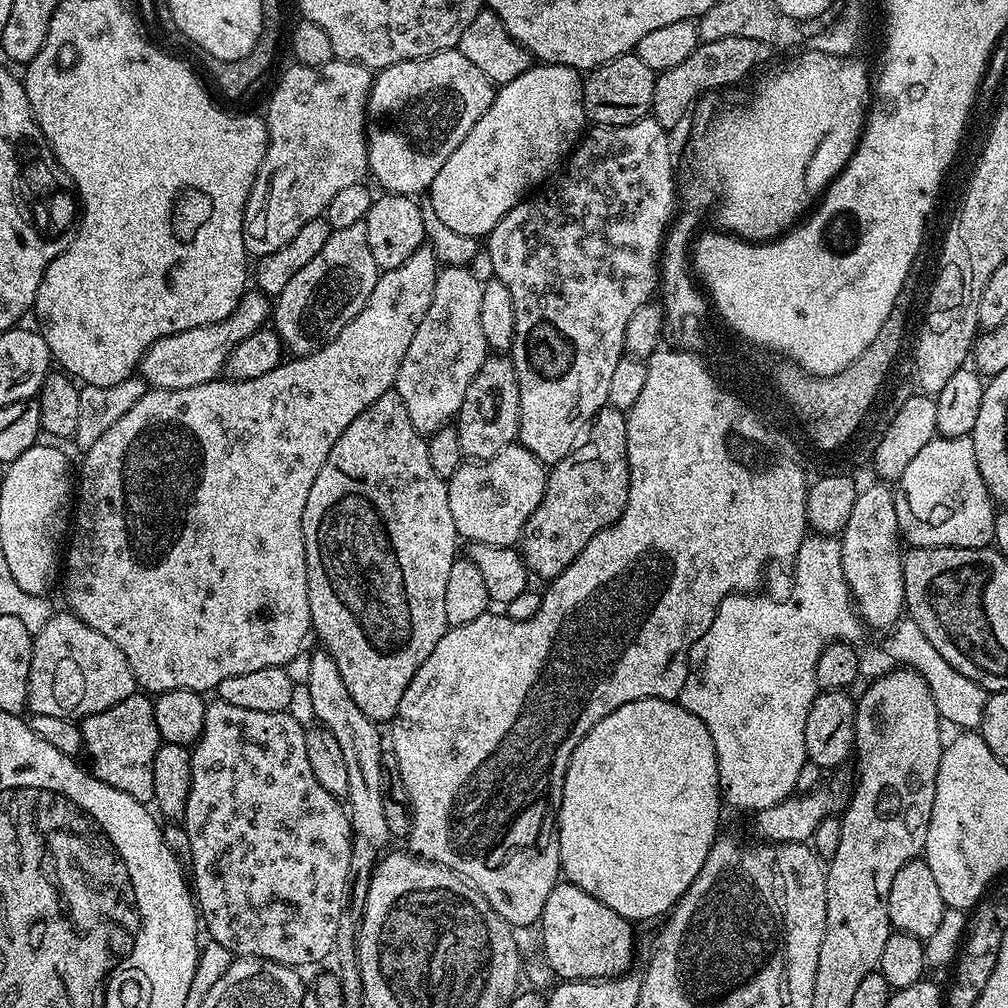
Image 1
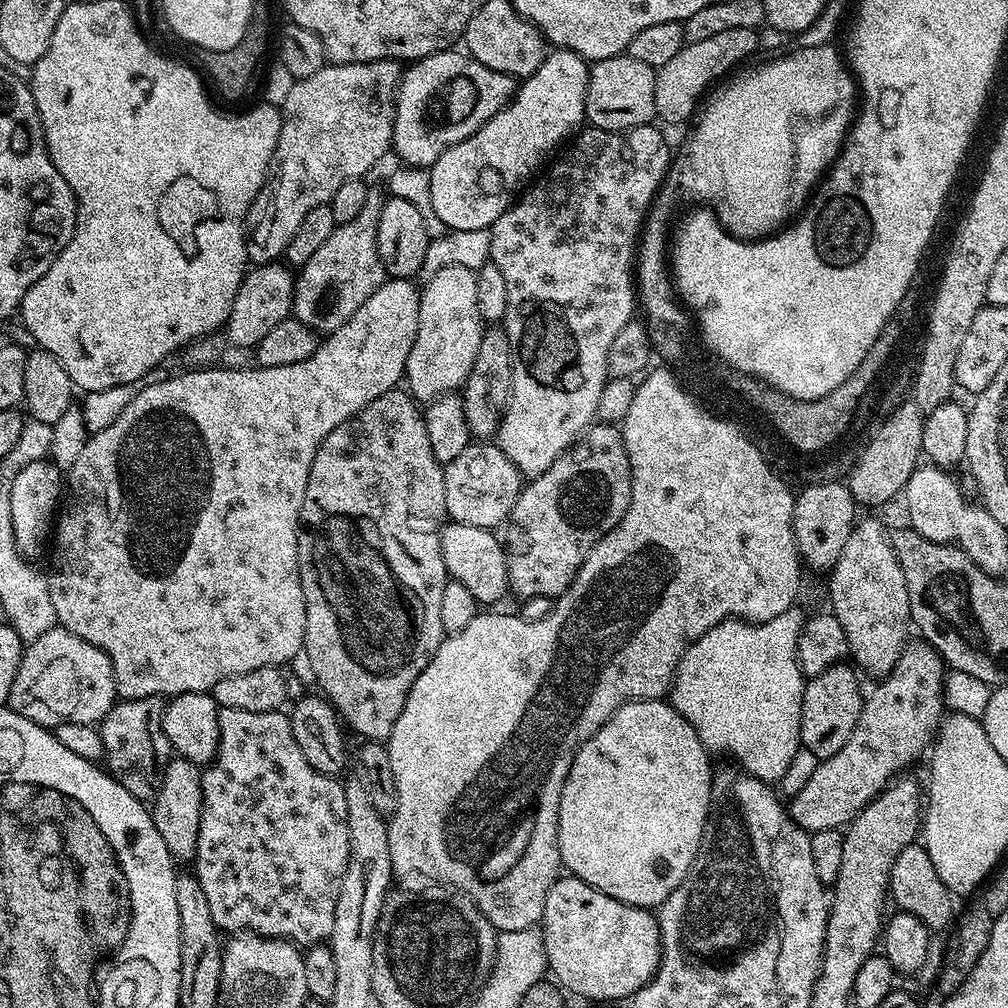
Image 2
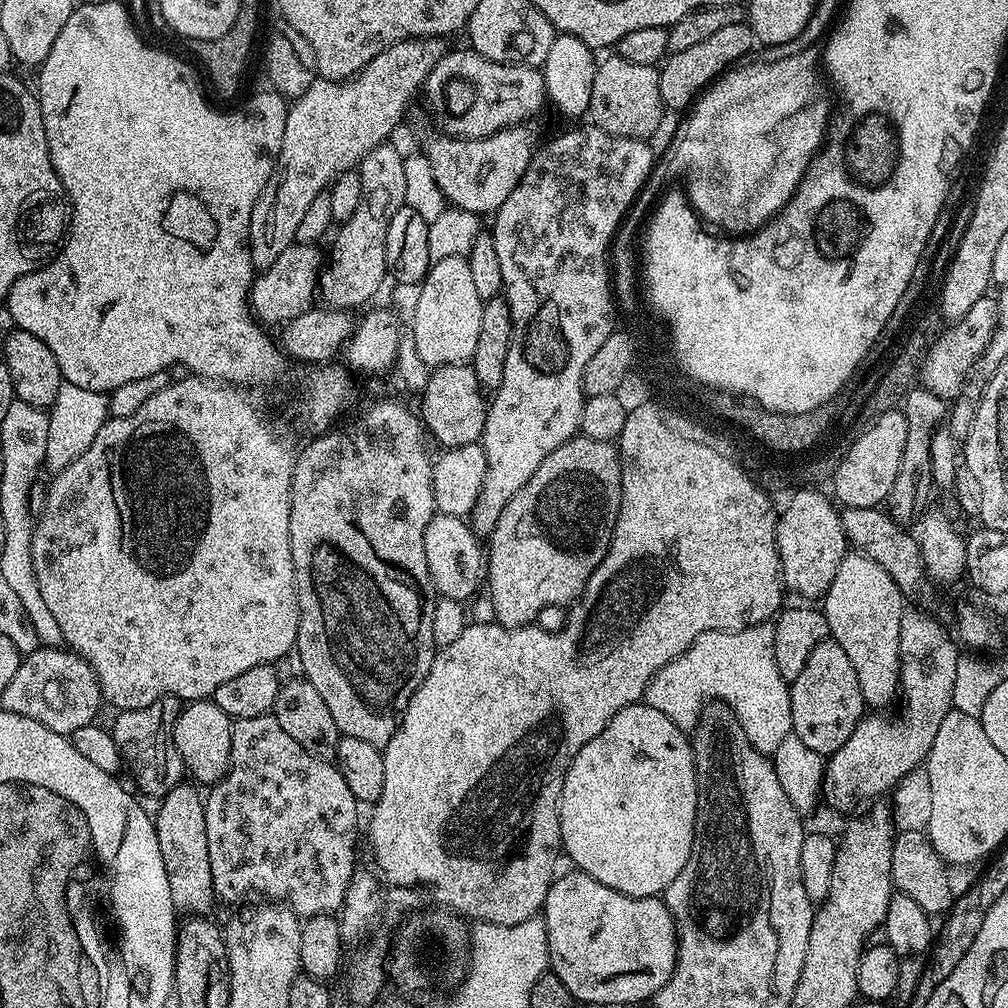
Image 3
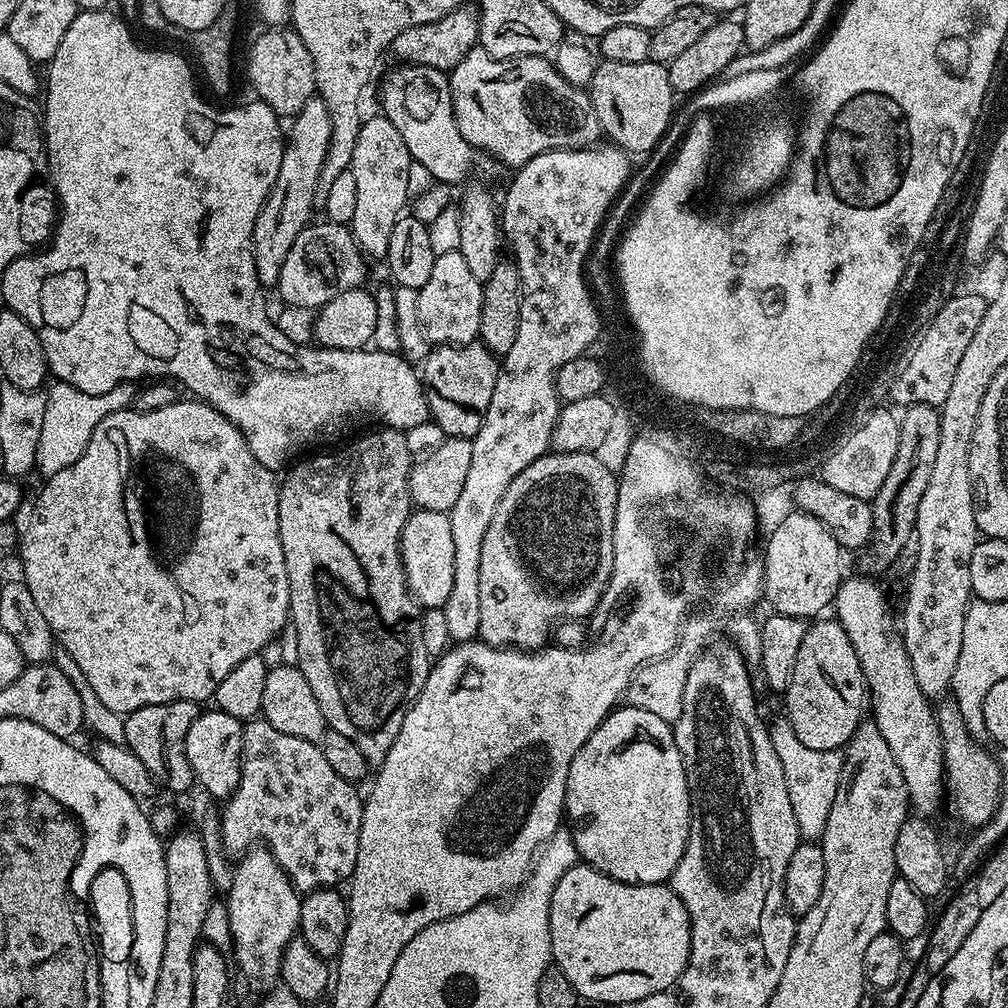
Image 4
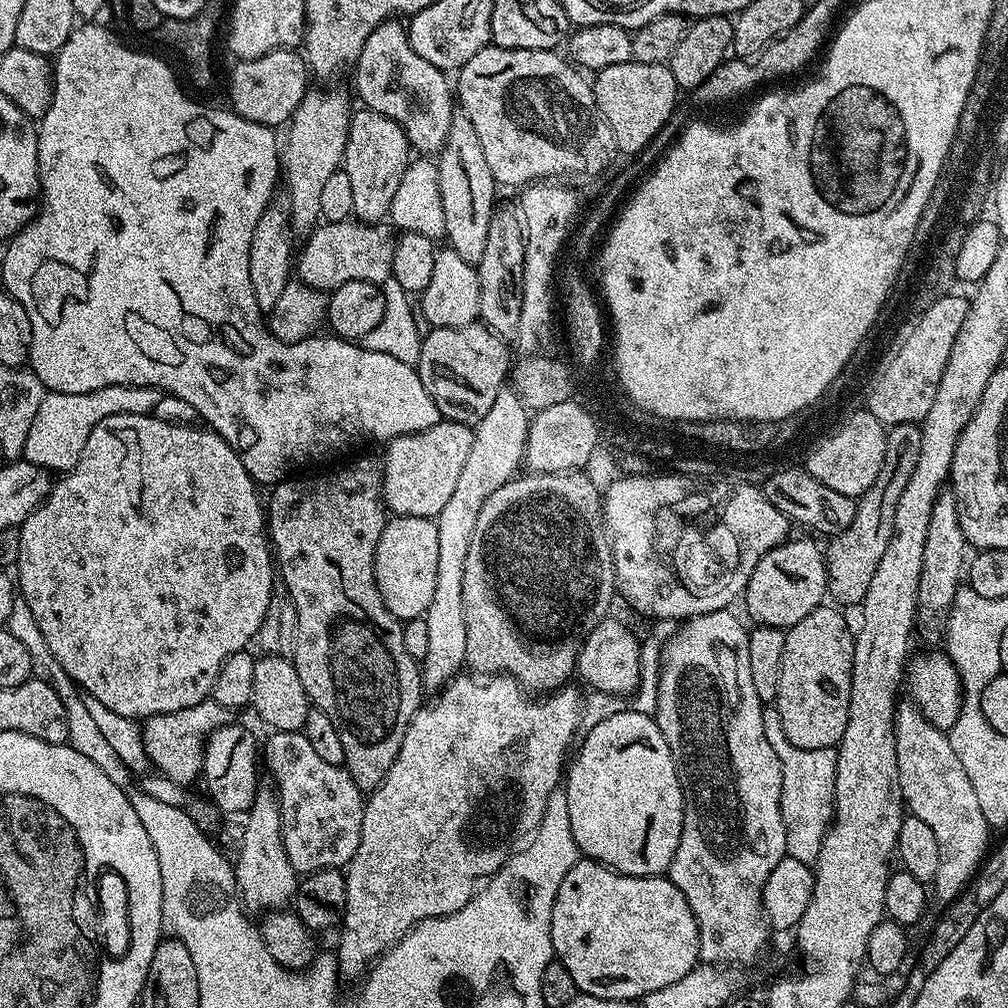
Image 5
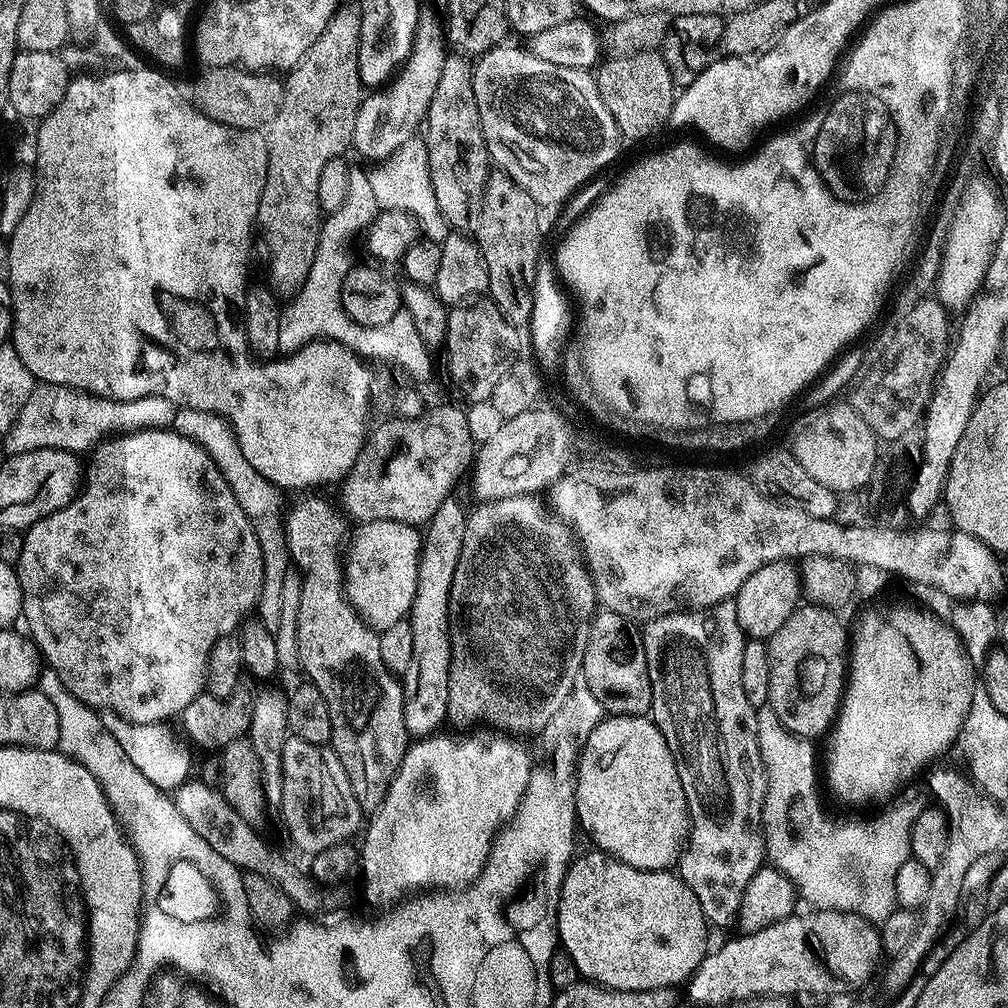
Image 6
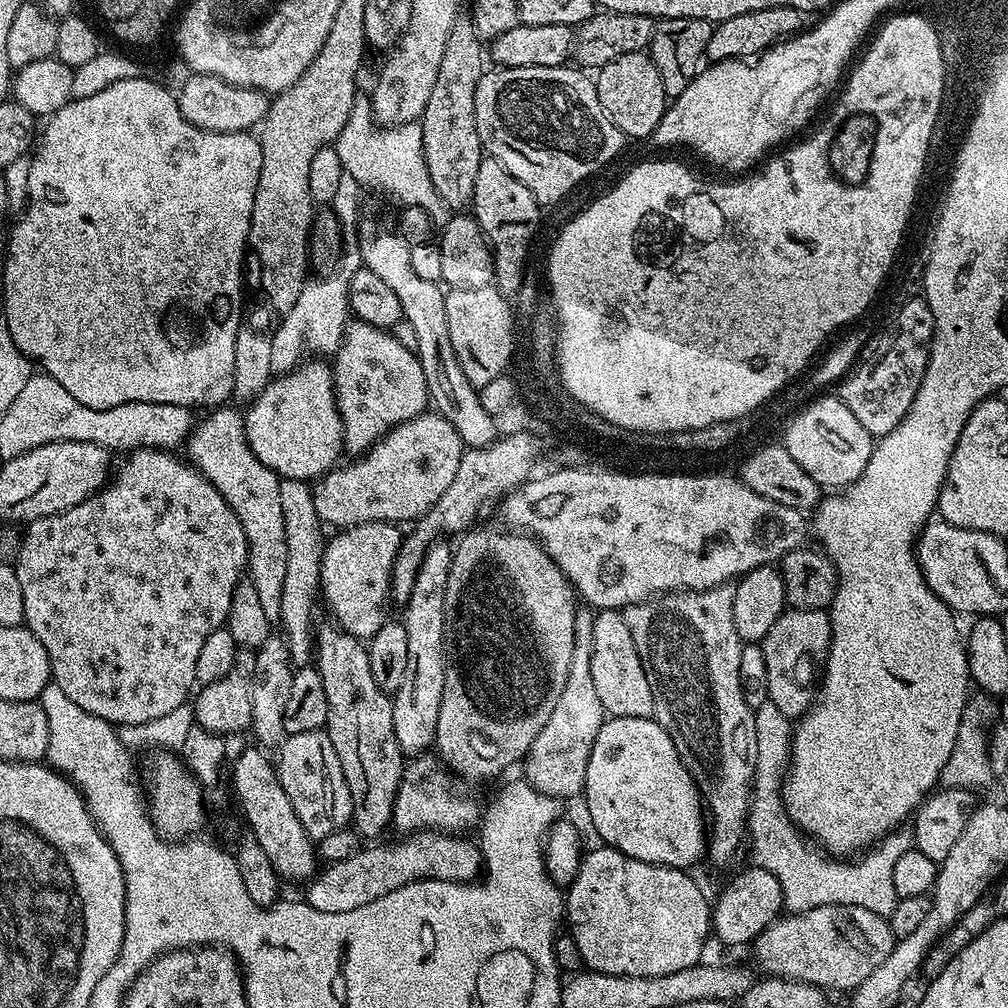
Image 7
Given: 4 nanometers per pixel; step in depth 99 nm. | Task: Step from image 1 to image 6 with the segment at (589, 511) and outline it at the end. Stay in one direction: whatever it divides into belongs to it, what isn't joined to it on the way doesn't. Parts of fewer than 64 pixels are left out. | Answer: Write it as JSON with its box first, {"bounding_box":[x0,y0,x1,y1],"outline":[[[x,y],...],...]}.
{"bounding_box":[448,495,598,732],"outline":[[[539,495],[510,496],[497,500],[477,503],[476,509],[468,512],[466,534],[462,538],[462,554],[458,554],[458,566],[454,569],[454,582],[450,586],[450,606],[448,607],[448,629],[452,658],[450,660],[450,698],[448,715],[460,720],[484,720],[496,716],[500,724],[516,726],[524,732],[536,732],[544,728],[552,719],[560,716],[562,702],[569,697],[575,678],[582,673],[587,642],[590,639],[592,621],[598,613],[596,583],[592,580],[581,545],[573,529],[547,503],[540,501]]]}

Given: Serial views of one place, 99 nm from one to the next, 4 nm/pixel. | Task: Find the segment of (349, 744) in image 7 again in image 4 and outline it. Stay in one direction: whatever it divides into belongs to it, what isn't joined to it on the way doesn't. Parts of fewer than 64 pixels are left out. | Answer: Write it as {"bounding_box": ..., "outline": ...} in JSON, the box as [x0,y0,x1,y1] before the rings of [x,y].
{"bounding_box":[278,427,430,766],"outline":[[[377,427],[376,432],[368,432],[357,440],[349,442],[345,448],[337,452],[324,452],[321,456],[312,456],[309,460],[301,459],[301,464],[291,465],[292,473],[279,481],[278,494],[278,530],[282,538],[282,554],[286,554],[286,574],[290,578],[290,624],[297,634],[298,660],[300,673],[306,678],[310,690],[314,690],[314,698],[318,698],[318,706],[322,706],[324,722],[328,728],[338,730],[367,758],[369,765],[379,766],[390,754],[390,746],[394,746],[394,738],[402,730],[402,722],[406,718],[408,708],[418,698],[422,686],[428,677],[430,657],[426,646],[422,646],[421,605],[416,603],[415,596],[408,588],[408,579],[404,577],[404,567],[400,561],[400,535],[406,526],[409,516],[414,511],[410,494],[410,474],[414,457],[408,449],[408,440],[398,428]]]}

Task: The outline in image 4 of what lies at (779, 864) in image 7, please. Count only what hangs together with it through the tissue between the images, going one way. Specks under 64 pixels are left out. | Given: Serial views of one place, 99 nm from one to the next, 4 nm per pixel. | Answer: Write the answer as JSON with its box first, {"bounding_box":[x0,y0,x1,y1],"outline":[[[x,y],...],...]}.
{"bounding_box":[768,714,844,842],"outline":[[[784,714],[768,724],[768,733],[774,754],[778,754],[778,762],[782,762],[782,774],[786,774],[786,790],[790,790],[790,806],[794,806],[800,835],[808,842],[819,841],[826,830],[826,818],[830,818],[830,806],[834,806],[834,794],[844,765],[843,751],[813,750],[806,746],[798,734],[794,734],[794,726],[790,726]]]}

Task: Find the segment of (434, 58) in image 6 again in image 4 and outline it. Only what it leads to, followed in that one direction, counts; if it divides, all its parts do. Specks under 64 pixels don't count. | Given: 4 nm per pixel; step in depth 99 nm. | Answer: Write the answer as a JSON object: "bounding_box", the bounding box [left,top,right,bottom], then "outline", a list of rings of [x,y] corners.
{"bounding_box":[350,114,414,261],"outline":[[[376,114],[376,116],[370,117],[369,120],[367,117],[367,119],[361,123],[360,129],[358,130],[358,142],[354,142],[354,158],[352,159],[352,167],[350,169],[350,171],[354,174],[354,183],[358,185],[358,199],[354,210],[354,218],[350,225],[350,231],[356,240],[356,244],[359,246],[361,252],[364,253],[365,257],[372,259],[373,256],[374,259],[380,261],[383,261],[385,257],[387,257],[388,247],[390,246],[390,234],[394,234],[396,221],[399,220],[401,216],[405,215],[407,208],[404,207],[406,207],[407,204],[409,207],[410,204],[410,196],[408,200],[408,187],[412,184],[412,168],[414,169],[412,155],[410,154],[410,150],[406,150],[406,142],[402,142],[402,134],[398,134],[398,130],[394,126],[394,122],[390,122],[382,114]]]}

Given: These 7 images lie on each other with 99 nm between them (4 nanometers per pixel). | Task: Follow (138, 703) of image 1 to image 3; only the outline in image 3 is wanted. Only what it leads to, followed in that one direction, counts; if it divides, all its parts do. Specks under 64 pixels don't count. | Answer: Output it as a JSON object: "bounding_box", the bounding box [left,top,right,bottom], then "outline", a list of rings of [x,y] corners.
{"bounding_box":[110,696,186,798],"outline":[[[163,696],[142,710],[120,712],[117,720],[110,724],[112,741],[120,752],[120,759],[132,771],[136,784],[148,796],[162,798],[186,776],[184,763],[174,746],[174,722],[178,718],[182,701],[176,696]]]}

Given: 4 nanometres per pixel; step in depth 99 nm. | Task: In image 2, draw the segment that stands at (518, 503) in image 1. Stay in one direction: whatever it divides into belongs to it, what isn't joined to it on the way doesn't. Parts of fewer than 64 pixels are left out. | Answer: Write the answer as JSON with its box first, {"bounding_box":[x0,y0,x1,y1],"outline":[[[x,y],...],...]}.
{"bounding_box":[443,442,522,530],"outline":[[[470,442],[450,461],[443,465],[444,470],[444,497],[446,498],[446,516],[449,521],[465,524],[466,526],[478,526],[496,530],[512,515],[512,507],[516,499],[520,497],[522,477],[519,470],[506,458],[506,454],[496,442]]]}

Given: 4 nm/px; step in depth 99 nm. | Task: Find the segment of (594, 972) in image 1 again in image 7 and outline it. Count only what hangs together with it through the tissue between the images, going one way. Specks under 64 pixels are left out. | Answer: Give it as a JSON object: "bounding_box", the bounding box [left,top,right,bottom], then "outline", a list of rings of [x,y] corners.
{"bounding_box":[567,846,710,976],"outline":[[[599,846],[593,852],[583,853],[576,876],[571,884],[567,885],[568,892],[568,928],[572,931],[572,944],[578,955],[584,959],[585,969],[601,972],[604,976],[666,976],[680,970],[692,968],[701,963],[704,952],[704,943],[710,940],[710,900],[704,897],[703,892],[694,881],[688,877],[687,871],[679,868],[665,868],[663,864],[646,864],[641,860],[632,860],[623,856],[616,848]]]}

